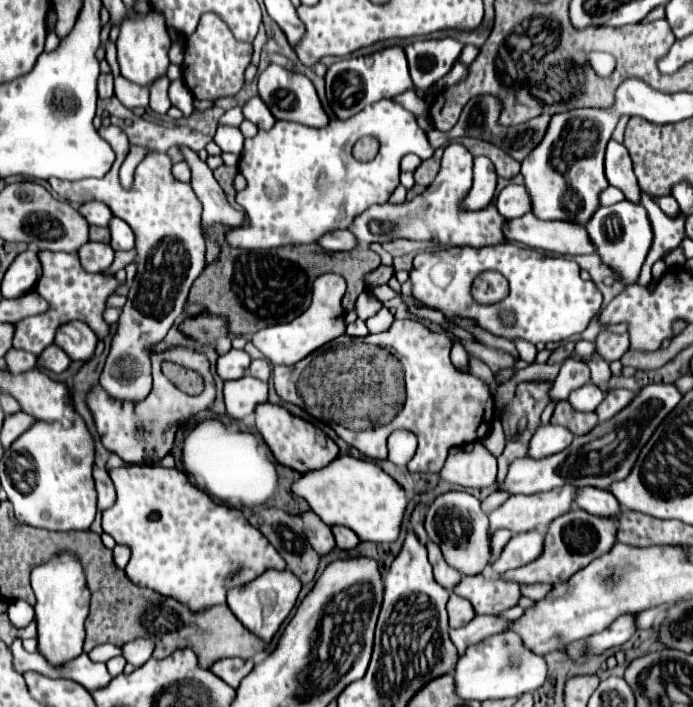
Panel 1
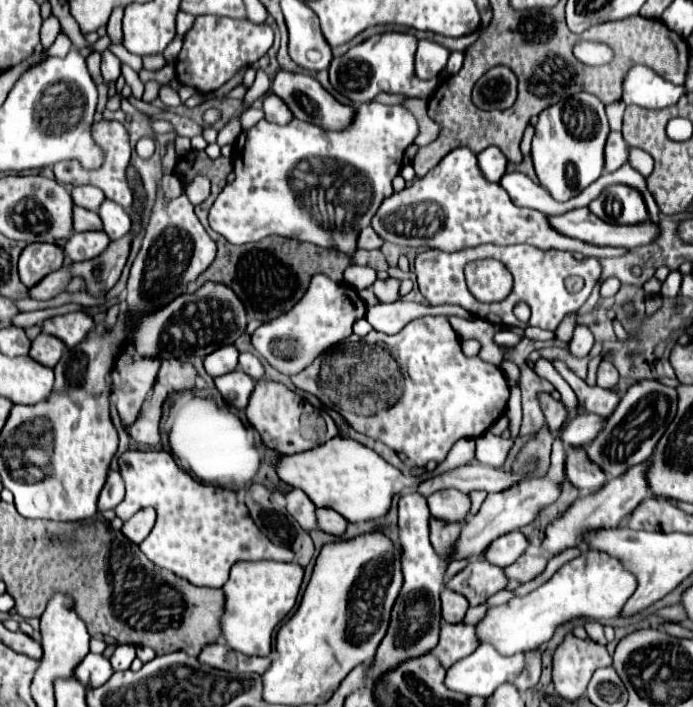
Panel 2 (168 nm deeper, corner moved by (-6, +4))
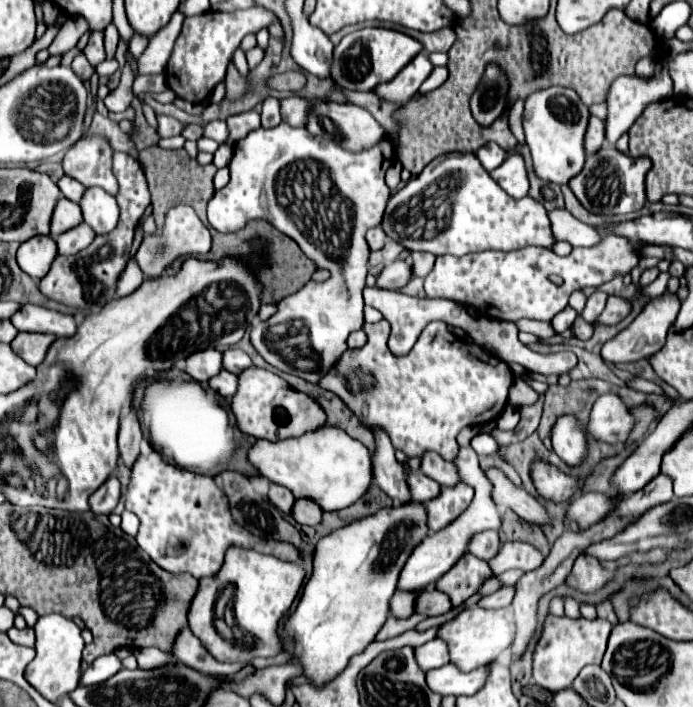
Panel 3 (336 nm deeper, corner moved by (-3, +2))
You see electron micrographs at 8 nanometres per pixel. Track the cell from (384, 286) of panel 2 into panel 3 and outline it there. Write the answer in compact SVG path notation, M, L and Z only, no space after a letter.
M394 261L392 265L384 267L382 273L378 275L378 281L376 281L376 287L382 287L382 289L390 289L390 291L398 291L402 289L408 281L412 279L412 267L408 261Z

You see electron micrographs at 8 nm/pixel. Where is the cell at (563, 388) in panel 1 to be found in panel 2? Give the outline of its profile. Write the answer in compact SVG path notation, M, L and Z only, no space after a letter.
M577 325L573 331L573 337L569 341L569 349L575 357L585 357L593 347L593 333L587 325Z

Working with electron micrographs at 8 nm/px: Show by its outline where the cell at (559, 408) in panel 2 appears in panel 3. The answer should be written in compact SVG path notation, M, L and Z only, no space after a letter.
M520 377L514 381L514 385L510 387L510 397L508 403L514 407L522 407L522 405L534 405L538 401L538 393Z

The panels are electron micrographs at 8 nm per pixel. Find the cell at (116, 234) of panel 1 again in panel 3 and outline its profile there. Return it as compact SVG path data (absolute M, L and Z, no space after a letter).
M98 187L86 189L86 195L82 197L80 207L82 207L84 221L96 231L96 235L106 235L116 229L120 209L116 199L106 191Z

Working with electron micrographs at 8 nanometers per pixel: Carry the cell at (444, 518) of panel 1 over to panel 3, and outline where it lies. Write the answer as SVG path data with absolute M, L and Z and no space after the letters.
M408 475L408 483L416 503L428 503L440 495L440 485L426 475Z

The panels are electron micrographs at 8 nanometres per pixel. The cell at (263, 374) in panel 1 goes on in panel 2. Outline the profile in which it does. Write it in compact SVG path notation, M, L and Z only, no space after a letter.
M241 353L241 355L239 355L239 367L241 367L249 377L253 377L255 381L265 377L265 369L263 369L261 361L259 361L253 353Z

